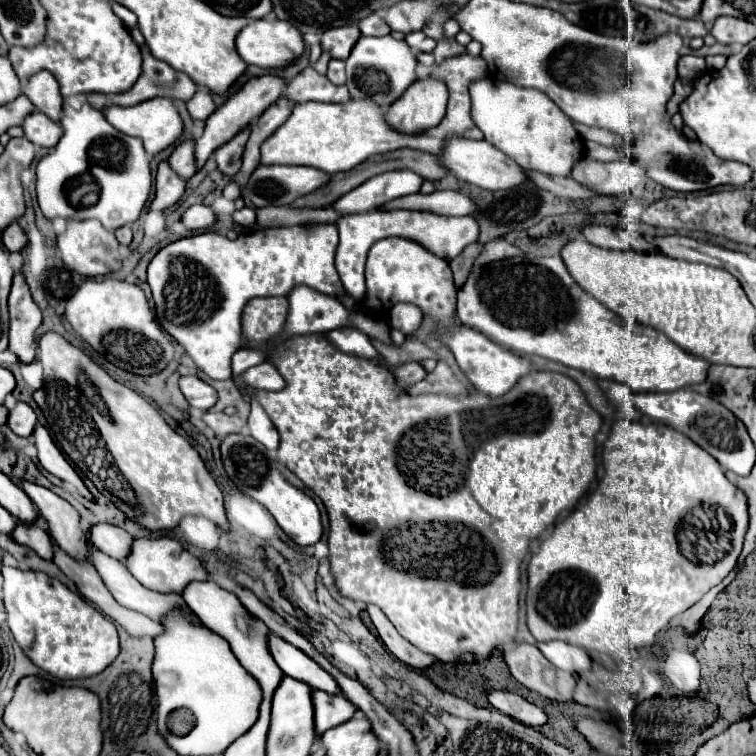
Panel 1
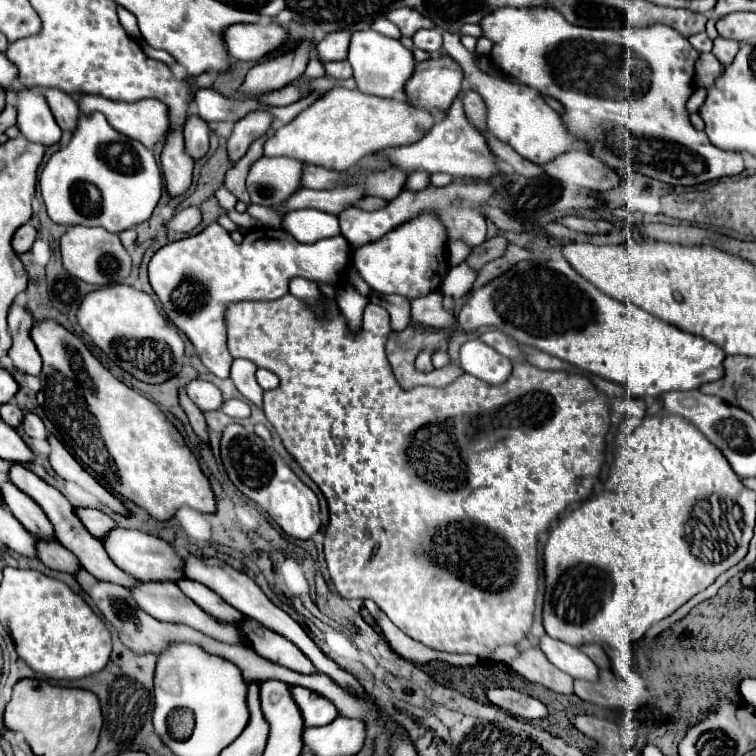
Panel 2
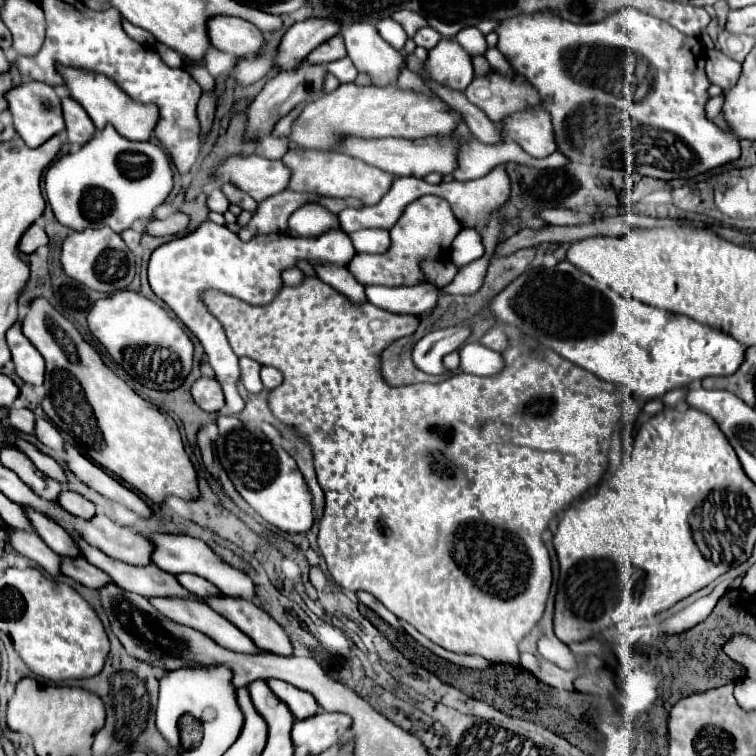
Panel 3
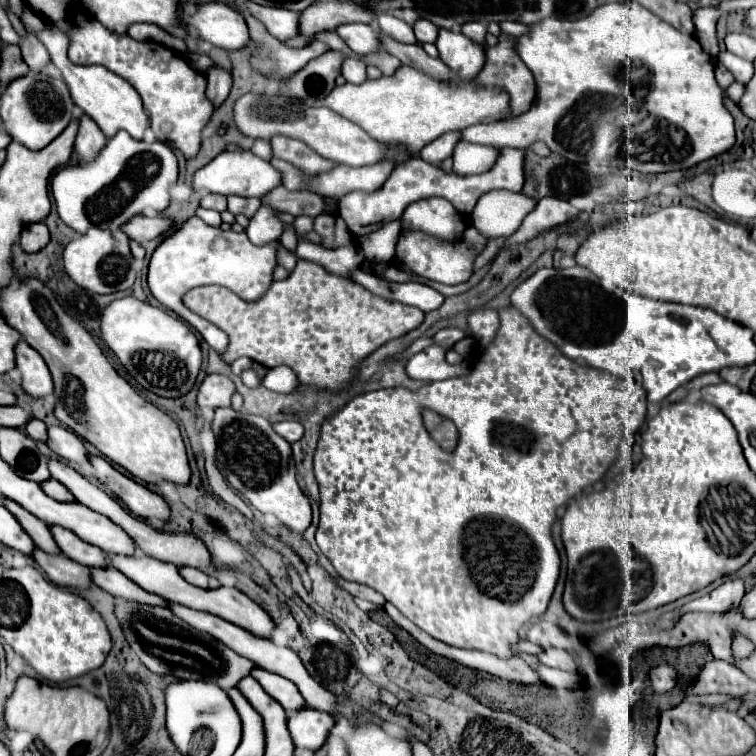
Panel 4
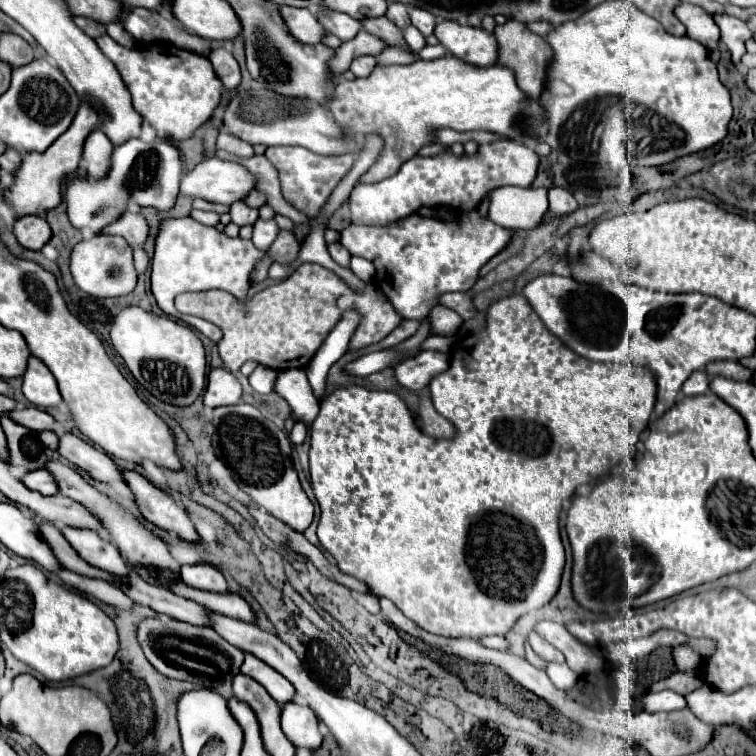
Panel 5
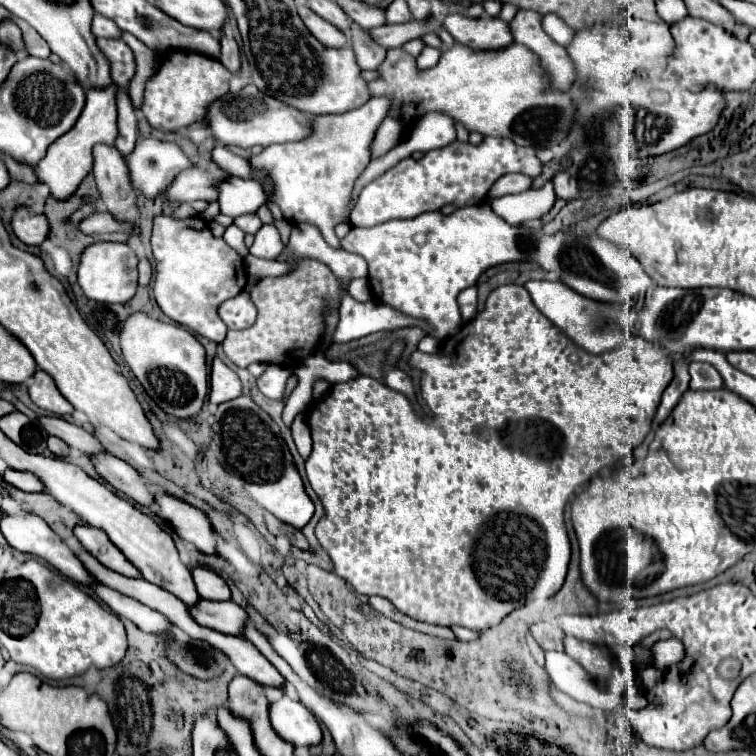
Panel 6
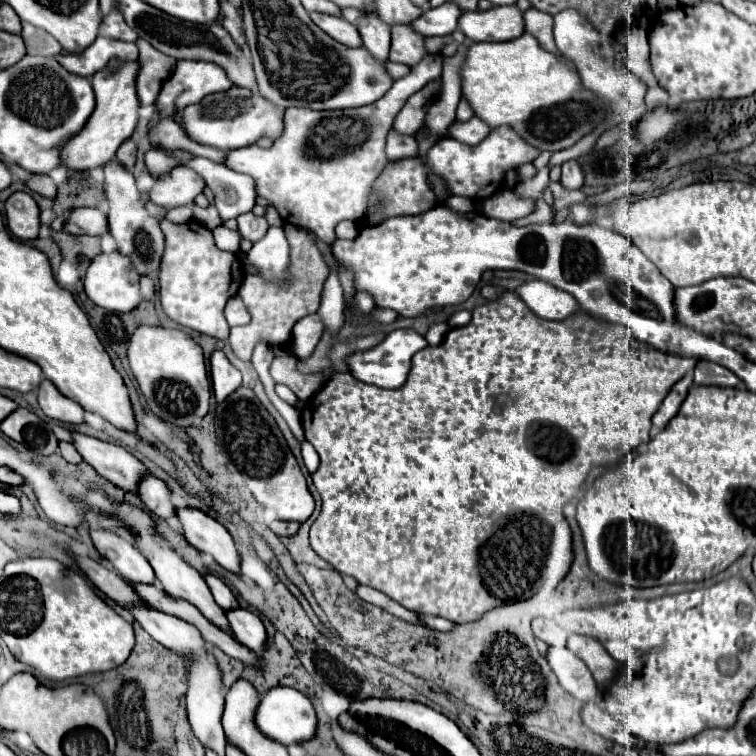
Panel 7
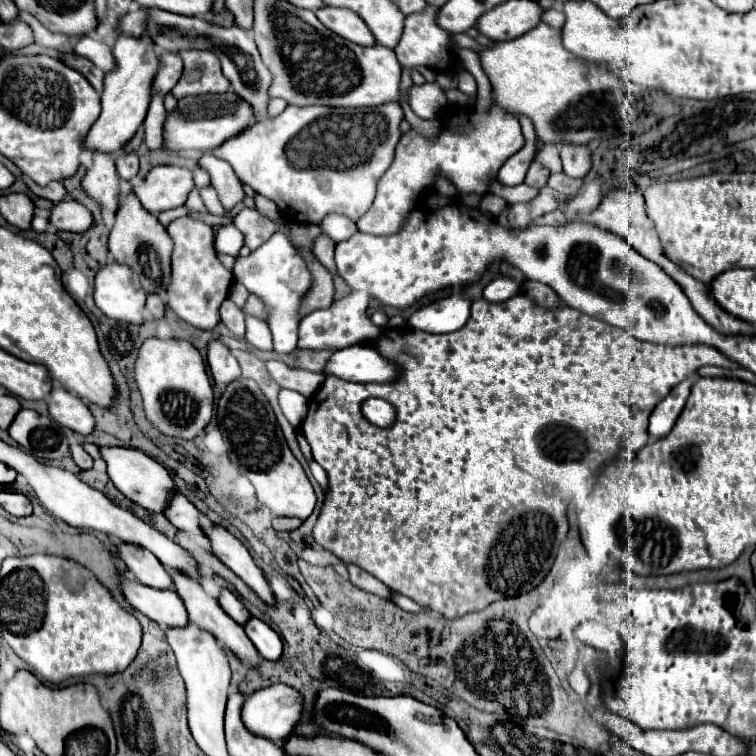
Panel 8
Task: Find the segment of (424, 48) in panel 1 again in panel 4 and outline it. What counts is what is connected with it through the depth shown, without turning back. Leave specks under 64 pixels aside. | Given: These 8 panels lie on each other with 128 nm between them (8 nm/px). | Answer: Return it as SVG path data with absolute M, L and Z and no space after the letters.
M418 18L414 22L414 34L418 38L420 44L426 44L426 42L434 42L436 40L436 34L438 34L438 28L434 24L430 24L428 20L424 18Z

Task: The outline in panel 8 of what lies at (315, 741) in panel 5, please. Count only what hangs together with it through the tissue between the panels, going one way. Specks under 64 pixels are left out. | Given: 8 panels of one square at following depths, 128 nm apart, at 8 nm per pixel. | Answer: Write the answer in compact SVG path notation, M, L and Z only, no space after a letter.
M272 684L268 688L256 690L250 696L246 696L244 706L242 706L242 722L244 726L256 734L256 736L264 736L270 738L272 742L280 744L282 740L286 740L294 726L298 724L302 714L302 696L298 690L286 686L286 684Z

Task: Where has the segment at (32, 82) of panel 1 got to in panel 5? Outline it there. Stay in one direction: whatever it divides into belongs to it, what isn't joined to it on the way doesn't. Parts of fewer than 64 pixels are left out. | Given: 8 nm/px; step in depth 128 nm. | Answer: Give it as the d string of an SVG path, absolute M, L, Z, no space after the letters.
M94 130L84 144L84 162L88 164L88 176L92 180L100 180L110 170L110 152L114 150L114 144L106 138L102 130Z

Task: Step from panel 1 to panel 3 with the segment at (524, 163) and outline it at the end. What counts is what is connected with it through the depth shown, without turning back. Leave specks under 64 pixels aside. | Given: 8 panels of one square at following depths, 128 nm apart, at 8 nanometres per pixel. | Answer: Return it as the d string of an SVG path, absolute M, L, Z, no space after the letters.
M534 106L504 118L504 132L510 140L518 142L532 158L546 158L556 152L552 136L552 118L542 108Z

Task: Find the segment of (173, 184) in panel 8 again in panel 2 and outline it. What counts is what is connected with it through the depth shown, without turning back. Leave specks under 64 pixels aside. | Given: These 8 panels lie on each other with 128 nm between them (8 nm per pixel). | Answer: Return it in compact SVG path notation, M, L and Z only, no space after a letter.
M258 158L248 172L246 188L252 204L278 206L300 188L302 164L290 158Z

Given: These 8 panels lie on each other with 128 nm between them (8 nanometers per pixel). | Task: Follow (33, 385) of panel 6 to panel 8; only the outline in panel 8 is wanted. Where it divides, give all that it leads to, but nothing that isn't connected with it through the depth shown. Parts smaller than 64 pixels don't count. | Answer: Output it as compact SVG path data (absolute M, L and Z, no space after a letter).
M54 388L48 398L50 418L54 418L58 424L88 436L94 430L94 416L88 410L88 406L76 396L62 388Z

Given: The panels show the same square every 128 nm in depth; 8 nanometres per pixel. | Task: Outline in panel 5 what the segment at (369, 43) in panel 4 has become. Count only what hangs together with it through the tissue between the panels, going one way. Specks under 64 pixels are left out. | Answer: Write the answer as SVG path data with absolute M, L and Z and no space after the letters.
M322 4L316 8L316 18L320 24L334 36L338 36L342 42L352 40L362 30L360 20L354 20L352 16L346 16L344 12L330 12L330 8L322 8Z

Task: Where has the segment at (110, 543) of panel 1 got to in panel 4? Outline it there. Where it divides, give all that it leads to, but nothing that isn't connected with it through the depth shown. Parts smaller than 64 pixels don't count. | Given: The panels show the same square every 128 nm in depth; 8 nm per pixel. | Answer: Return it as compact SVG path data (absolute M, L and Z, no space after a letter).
M50 478L50 480L44 480L42 484L40 484L40 488L50 496L50 498L54 498L54 500L60 500L60 502L72 502L74 500L74 496L70 494L70 490L66 490L58 480L54 480L54 478Z

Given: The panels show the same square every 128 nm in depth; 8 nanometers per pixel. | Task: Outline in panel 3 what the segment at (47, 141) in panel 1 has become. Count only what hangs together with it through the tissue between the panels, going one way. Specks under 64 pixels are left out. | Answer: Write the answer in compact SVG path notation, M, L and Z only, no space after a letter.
M28 80L22 82L20 86L12 88L6 94L8 100L8 110L12 114L14 120L14 128L18 132L18 136L30 146L30 148L38 148L40 144L44 144L46 140L50 140L54 134L64 130L64 116L62 116L62 100L56 94L54 86L48 86L44 82L36 82L36 80Z

